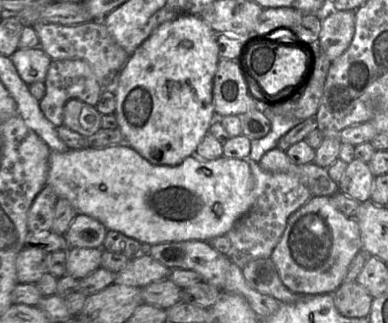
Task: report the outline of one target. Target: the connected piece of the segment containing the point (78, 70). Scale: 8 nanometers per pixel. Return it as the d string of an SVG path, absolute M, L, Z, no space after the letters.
M81 59L53 60L44 81L46 93L39 102L46 118L57 128L63 123L63 111L71 99L78 99L96 107L104 90L90 65Z

